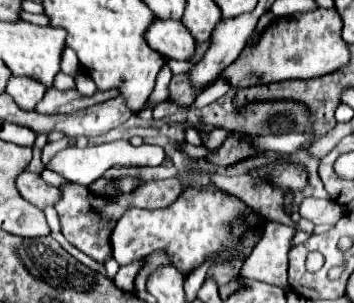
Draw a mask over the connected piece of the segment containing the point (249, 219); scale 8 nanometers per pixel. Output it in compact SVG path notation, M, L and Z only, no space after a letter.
M215 184L195 188L189 186L183 188L179 198L163 210L127 210L111 232L111 248L119 266L127 266L133 260L161 250L167 254L171 264L187 276L199 268L213 252L229 248L241 236L241 232L257 224L259 216L253 214L249 206L245 212L245 204L237 196L223 192Z

